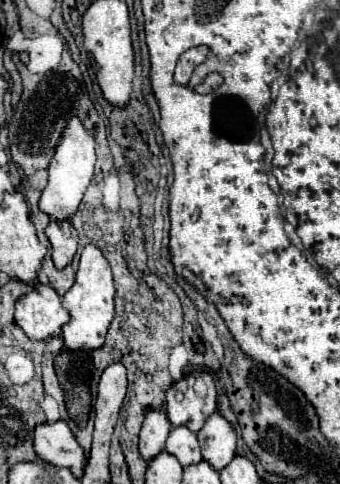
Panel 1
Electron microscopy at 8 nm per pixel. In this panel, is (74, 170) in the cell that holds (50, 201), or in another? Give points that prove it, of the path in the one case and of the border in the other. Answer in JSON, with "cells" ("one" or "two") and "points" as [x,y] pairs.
{"cells":"one","points":[[59,187]]}

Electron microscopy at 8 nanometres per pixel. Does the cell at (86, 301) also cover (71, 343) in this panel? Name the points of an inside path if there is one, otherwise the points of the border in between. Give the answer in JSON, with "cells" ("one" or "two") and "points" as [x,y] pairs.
{"cells":"one","points":[[84,323]]}

